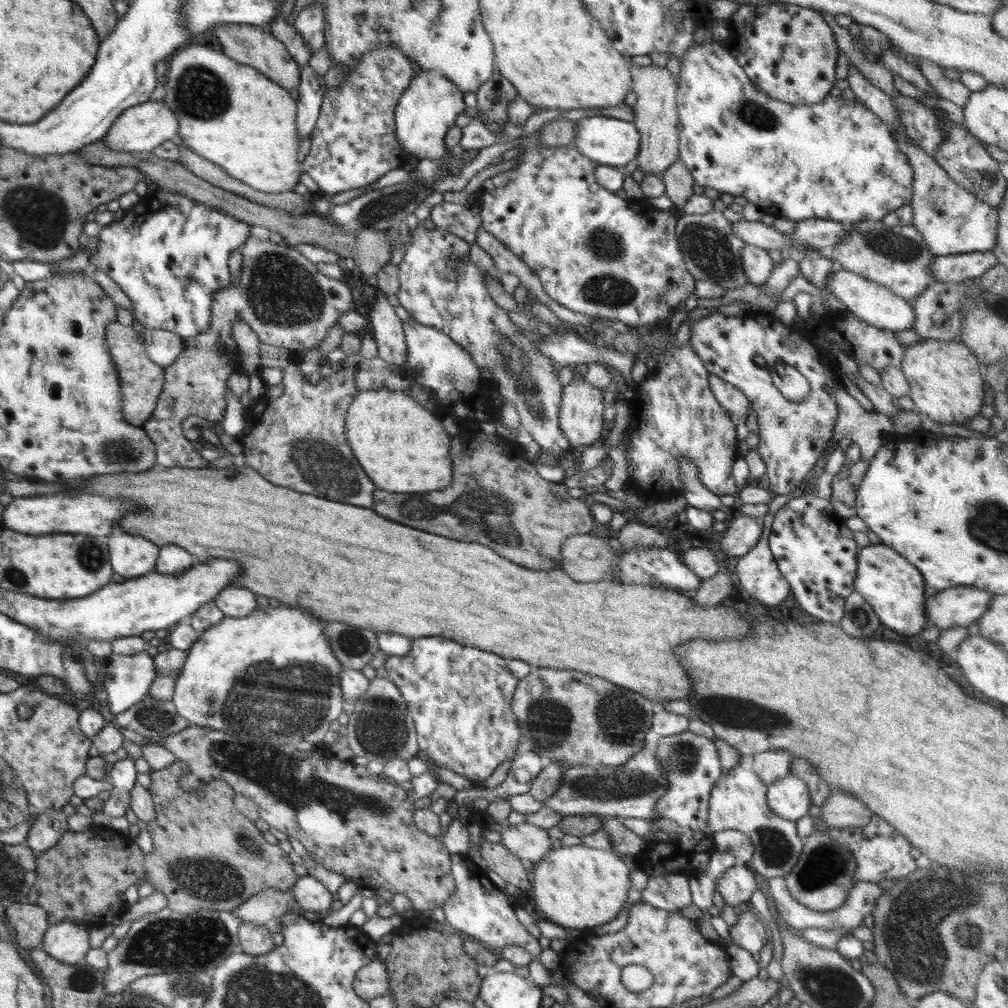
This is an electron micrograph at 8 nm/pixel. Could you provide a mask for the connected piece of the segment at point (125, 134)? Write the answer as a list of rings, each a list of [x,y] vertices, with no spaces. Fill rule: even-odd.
[[[161,100],[147,101],[128,108],[115,120],[110,131],[106,134],[104,145],[112,151],[152,152],[161,144],[177,138],[178,121],[175,112],[171,111]]]

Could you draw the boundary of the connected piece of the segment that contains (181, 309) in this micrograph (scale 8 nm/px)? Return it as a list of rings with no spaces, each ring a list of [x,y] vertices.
[[[157,189],[148,195],[148,198],[140,198],[138,202],[138,212],[132,208],[130,211],[126,211],[124,216],[118,222],[112,222],[103,227],[99,232],[100,241],[98,242],[98,251],[96,254],[92,254],[89,262],[90,267],[98,268],[102,272],[106,272],[114,282],[118,283],[118,286],[127,294],[127,297],[131,300],[131,310],[133,310],[133,318],[135,321],[142,324],[145,328],[166,330],[175,332],[176,334],[188,338],[196,336],[202,331],[207,330],[211,319],[211,306],[212,299],[211,293],[227,287],[232,283],[231,275],[228,269],[228,256],[238,246],[243,245],[246,239],[250,236],[251,225],[236,218],[230,216],[218,209],[212,209],[208,205],[202,205],[198,201],[194,201],[192,197],[186,197],[186,195],[180,195],[178,192],[170,192],[169,190]]]

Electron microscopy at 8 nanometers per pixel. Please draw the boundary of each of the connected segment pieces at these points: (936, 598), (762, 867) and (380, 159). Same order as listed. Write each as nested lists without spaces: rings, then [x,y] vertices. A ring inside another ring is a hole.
[[[950,587],[925,600],[928,626],[940,632],[968,627],[988,611],[994,593],[986,588]]]
[[[738,764],[730,772],[723,772],[720,775],[709,796],[708,814],[708,828],[713,834],[721,830],[736,829],[752,839],[754,856],[750,860],[749,868],[756,875],[762,874],[767,880],[776,878],[776,876],[785,878],[800,858],[804,839],[798,837],[796,833],[796,821],[786,820],[771,811],[771,808],[767,805],[767,784],[764,784],[759,779],[759,776],[752,769],[746,768],[746,766]]]
[[[381,42],[379,46],[363,54],[361,61],[338,87],[326,90],[319,117],[311,133],[310,152],[301,164],[302,170],[318,184],[323,196],[330,197],[352,188],[366,187],[391,170],[403,168],[410,157],[416,158],[416,156],[408,155],[400,147],[395,130],[395,108],[412,77],[416,75],[413,67],[412,62],[399,51],[395,44]]]

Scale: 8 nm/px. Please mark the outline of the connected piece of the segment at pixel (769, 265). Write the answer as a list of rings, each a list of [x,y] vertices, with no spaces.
[[[744,245],[741,250],[742,267],[744,275],[748,277],[753,285],[762,285],[772,274],[775,263],[772,261],[768,251],[754,245]]]

